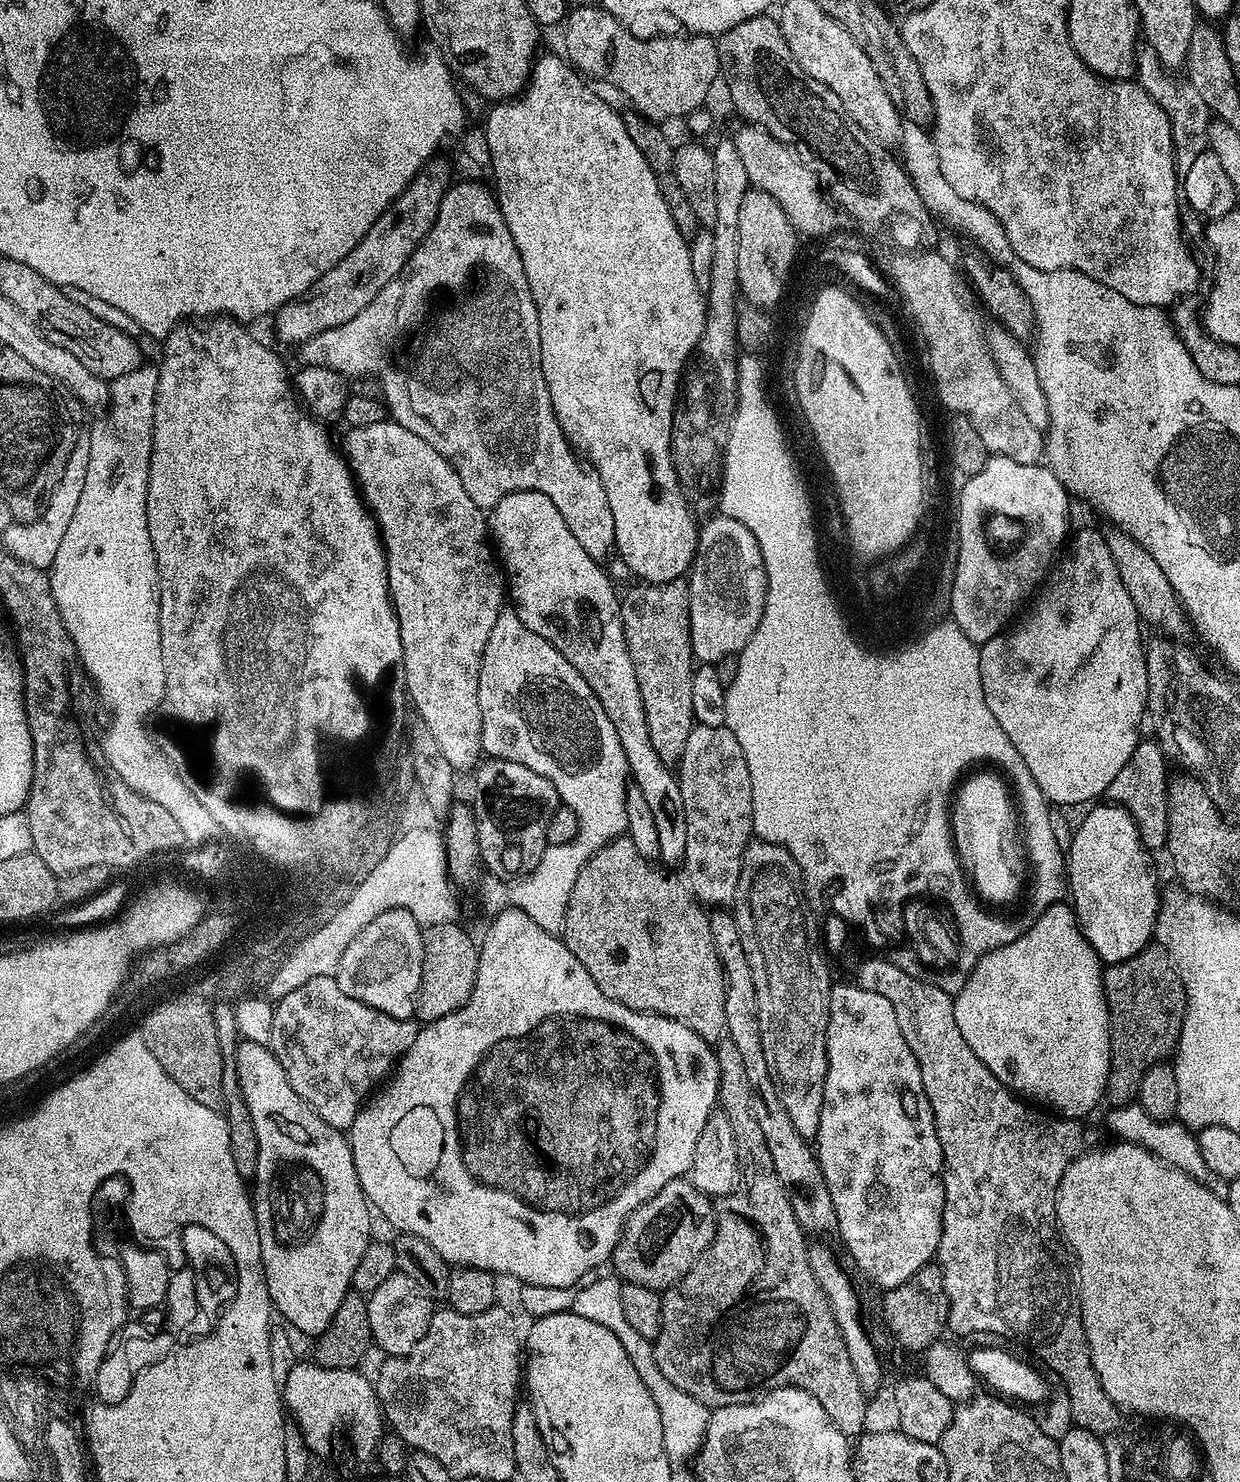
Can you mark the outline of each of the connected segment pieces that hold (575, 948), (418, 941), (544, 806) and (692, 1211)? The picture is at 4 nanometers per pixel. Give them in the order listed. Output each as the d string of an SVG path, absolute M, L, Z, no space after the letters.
M627 835L609 840L606 846L602 846L591 856L586 862L586 866L582 866L582 870L578 874L578 882L574 882L574 890L570 890L570 902L564 915L562 939L570 950L570 954L574 954L574 958L578 958L578 962L582 962L582 966L586 966L586 974L590 974L590 978L594 978L598 990L602 990L602 994L606 998L635 1012L652 1012L655 1016L672 1016L678 1022L690 1026L690 1030L697 1032L703 1040L715 1042L725 1035L726 990L724 989L724 971L718 962L718 954L714 950L714 938L710 938L709 913L706 911L705 905L696 899L687 879L679 871L669 870L664 866L655 868L656 866L653 861L638 854L637 846L634 846L634 842L629 840Z
M395 908L378 914L378 918L346 946L346 954L342 954L334 975L338 986L342 986L350 998L358 998L358 1002L399 1020L411 1020L416 1016L416 995L420 992L423 961L422 925L407 908Z
M488 758L475 769L476 776L476 837L480 847L480 859L483 867L501 881L512 882L531 874L542 862L542 854L549 846L548 827L550 818L554 818L554 810L561 807L558 790L542 774L534 774L530 766L522 766L518 762Z
M691 1179L672 1180L628 1217L610 1264L621 1281L657 1290L670 1288L707 1250L715 1232L714 1204L709 1196L695 1188Z

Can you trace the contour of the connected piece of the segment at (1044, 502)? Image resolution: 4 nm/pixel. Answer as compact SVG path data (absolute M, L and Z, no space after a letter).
M989 455L980 476L963 487L959 498L962 504L960 540L954 546L954 550L960 553L960 569L953 571L948 608L950 618L971 644L979 646L994 638L1021 611L1020 603L1041 587L1069 535L1068 500L1069 492L1051 468L1043 463L1014 462L1014 458L1005 456Z

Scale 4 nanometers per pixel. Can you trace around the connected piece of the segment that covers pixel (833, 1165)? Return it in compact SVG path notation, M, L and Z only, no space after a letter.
M855 982L849 984L833 983L828 1003L828 1025L826 1026L826 1076L822 1090L822 1110L818 1118L818 1130L814 1137L816 1161L824 1175L826 1186L830 1190L830 1202L834 1202L836 1215L836 1232L844 1239L852 1260L880 1287L887 1290L894 1286L902 1286L922 1266L926 1266L935 1257L938 1242L942 1234L942 1210L944 1209L944 1159L942 1146L938 1142L938 1130L934 1122L934 1114L930 1110L930 1102L926 1098L926 1090L922 1086L922 1070L918 1066L918 1058L914 1058L914 1050L902 1038L902 1030L898 1026L898 1017L894 1015L894 1006L869 988L862 988Z

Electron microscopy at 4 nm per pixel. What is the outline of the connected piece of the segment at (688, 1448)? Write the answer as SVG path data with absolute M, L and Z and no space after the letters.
M609 1274L601 1280L589 1279L583 1286L576 1288L576 1297L570 1311L574 1314L582 1314L582 1318L590 1318L590 1322L598 1322L598 1326L606 1326L622 1342L626 1354L630 1354L630 1362L634 1362L634 1370L638 1370L638 1378L646 1382L646 1390L650 1390L650 1398L654 1398L654 1406L658 1406L658 1418L662 1418L662 1446L668 1455L668 1461L673 1466L680 1466L693 1459L700 1451L700 1444L704 1440L704 1431L708 1425L710 1409L698 1402L686 1390L678 1390L670 1378L658 1370L658 1362L654 1362L654 1350L652 1341L642 1338L630 1322L626 1322L626 1314L622 1311L621 1281L615 1275Z

